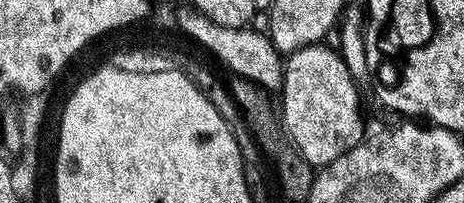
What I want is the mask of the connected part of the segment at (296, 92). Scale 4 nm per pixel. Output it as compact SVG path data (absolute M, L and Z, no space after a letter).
M325 43L308 45L288 54L284 58L284 77L279 88L279 121L283 126L284 136L298 155L314 167L324 167L339 159L339 155L358 145L367 133L361 122L361 105L357 102L359 87L352 81L338 50L333 47L328 49L327 46Z

